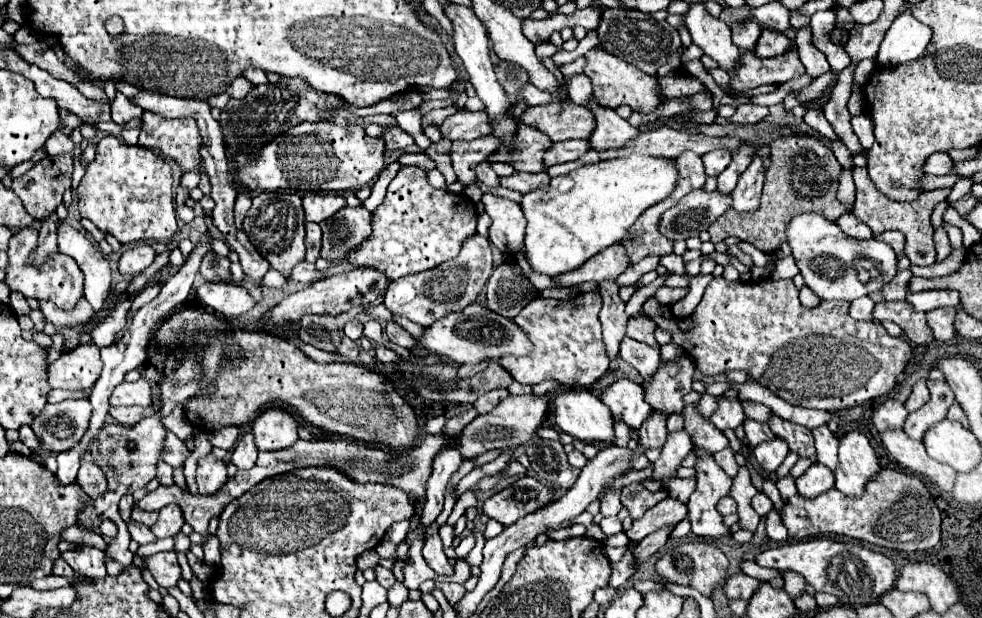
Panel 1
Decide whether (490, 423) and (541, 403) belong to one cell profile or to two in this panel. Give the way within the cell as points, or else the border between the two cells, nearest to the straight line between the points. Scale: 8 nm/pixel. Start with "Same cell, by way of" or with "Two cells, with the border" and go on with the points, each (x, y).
Same cell, by way of (516, 418)

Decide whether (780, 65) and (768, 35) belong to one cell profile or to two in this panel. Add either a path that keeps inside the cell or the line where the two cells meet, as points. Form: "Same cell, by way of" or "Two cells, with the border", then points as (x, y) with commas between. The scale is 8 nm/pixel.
Two cells, with the border (754, 52), (755, 56), (758, 56), (762, 59), (767, 59), (773, 56), (782, 56), (784, 53), (790, 52), (790, 49), (796, 49)

